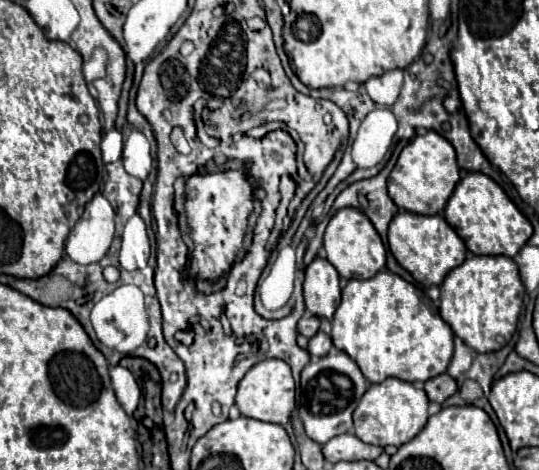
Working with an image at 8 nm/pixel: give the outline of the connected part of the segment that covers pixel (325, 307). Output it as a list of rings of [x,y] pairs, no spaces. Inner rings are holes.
[[[315,258],[305,270],[303,282],[305,306],[313,316],[333,318],[337,304],[341,302],[341,280],[335,266],[327,258]]]

